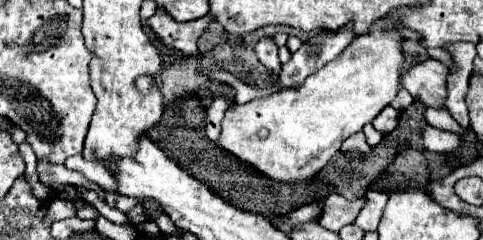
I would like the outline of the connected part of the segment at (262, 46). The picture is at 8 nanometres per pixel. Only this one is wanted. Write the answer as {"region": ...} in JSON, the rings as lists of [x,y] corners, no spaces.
{"region":[[[263,37],[263,39],[257,43],[255,51],[257,51],[259,61],[261,61],[261,63],[265,65],[265,69],[269,71],[269,75],[271,75],[271,77],[279,77],[279,73],[281,73],[281,61],[279,61],[279,57],[277,57],[277,45],[273,43],[273,39]]]}

